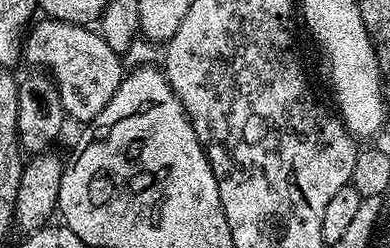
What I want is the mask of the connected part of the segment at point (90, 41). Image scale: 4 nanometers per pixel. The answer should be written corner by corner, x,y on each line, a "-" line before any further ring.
47,17
41,20
41,23
33,22
24,36
23,62
33,63
36,66
33,68
43,69
51,75
62,97
65,116
69,120
77,119
80,125
87,125
110,105
110,97
118,93
126,78
122,55
110,49
99,30
91,26

